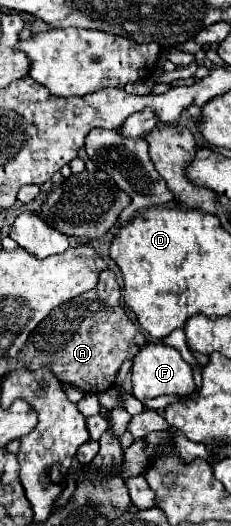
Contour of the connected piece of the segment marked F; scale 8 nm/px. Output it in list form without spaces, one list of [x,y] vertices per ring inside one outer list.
[[[147,344],[139,350],[139,354],[133,358],[133,394],[137,400],[145,398],[157,398],[157,396],[189,396],[195,392],[193,382],[193,370],[191,366],[181,358],[181,354],[165,344]]]

